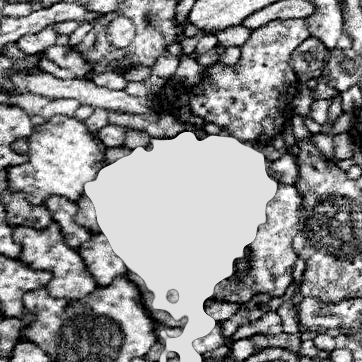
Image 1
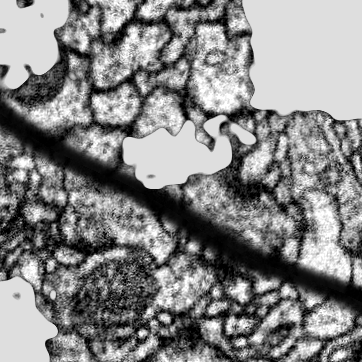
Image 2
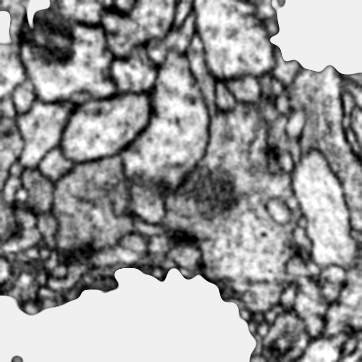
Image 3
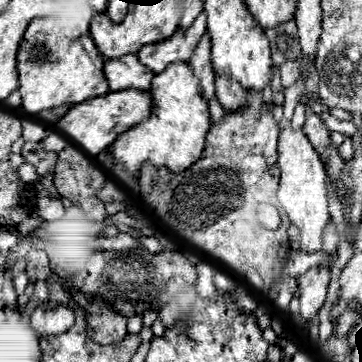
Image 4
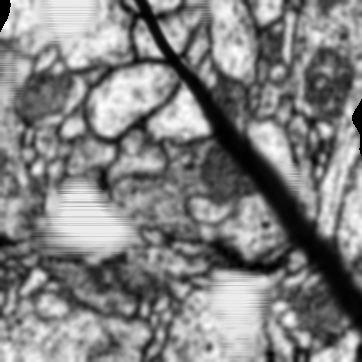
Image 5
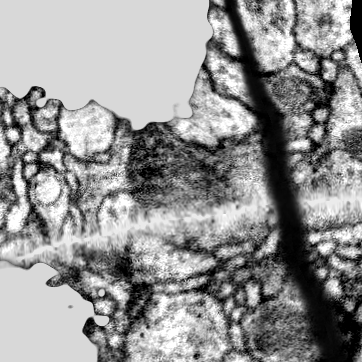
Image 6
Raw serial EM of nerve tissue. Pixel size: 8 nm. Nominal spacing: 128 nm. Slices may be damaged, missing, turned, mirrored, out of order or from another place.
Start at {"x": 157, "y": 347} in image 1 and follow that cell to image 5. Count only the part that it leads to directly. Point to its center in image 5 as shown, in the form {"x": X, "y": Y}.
{"x": 47, "y": 59}

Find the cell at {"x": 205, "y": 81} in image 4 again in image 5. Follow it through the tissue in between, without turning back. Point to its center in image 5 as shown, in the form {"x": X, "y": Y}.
{"x": 200, "y": 45}

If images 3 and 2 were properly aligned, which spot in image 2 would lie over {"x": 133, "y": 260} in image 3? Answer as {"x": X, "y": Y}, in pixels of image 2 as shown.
{"x": 145, "y": 233}

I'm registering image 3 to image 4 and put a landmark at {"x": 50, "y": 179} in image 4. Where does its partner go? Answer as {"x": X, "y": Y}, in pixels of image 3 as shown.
{"x": 47, "y": 197}

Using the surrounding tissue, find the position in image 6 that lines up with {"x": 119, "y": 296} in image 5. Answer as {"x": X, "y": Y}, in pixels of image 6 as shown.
{"x": 287, "y": 294}

